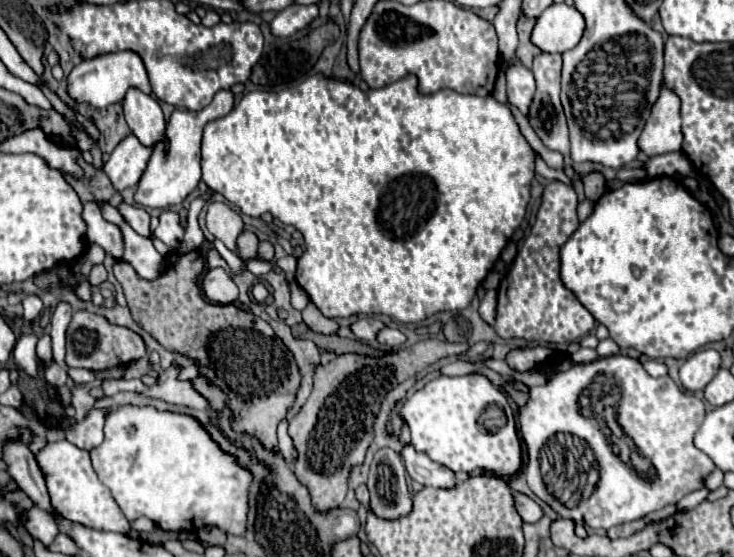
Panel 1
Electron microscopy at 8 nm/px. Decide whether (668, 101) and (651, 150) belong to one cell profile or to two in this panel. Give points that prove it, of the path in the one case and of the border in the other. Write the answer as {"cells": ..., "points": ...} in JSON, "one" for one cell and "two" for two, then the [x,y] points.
{"cells":"one","points":[[666,129]]}

